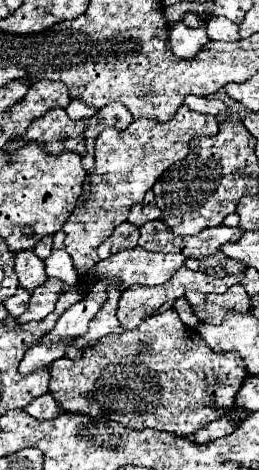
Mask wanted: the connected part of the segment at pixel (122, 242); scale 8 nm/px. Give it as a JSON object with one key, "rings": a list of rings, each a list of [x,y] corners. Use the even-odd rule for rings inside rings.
{"rings":[[[121,223],[113,235],[97,249],[99,257],[101,259],[107,259],[109,255],[117,253],[119,249],[133,249],[137,247],[137,241],[139,241],[139,229],[131,223]]]}

